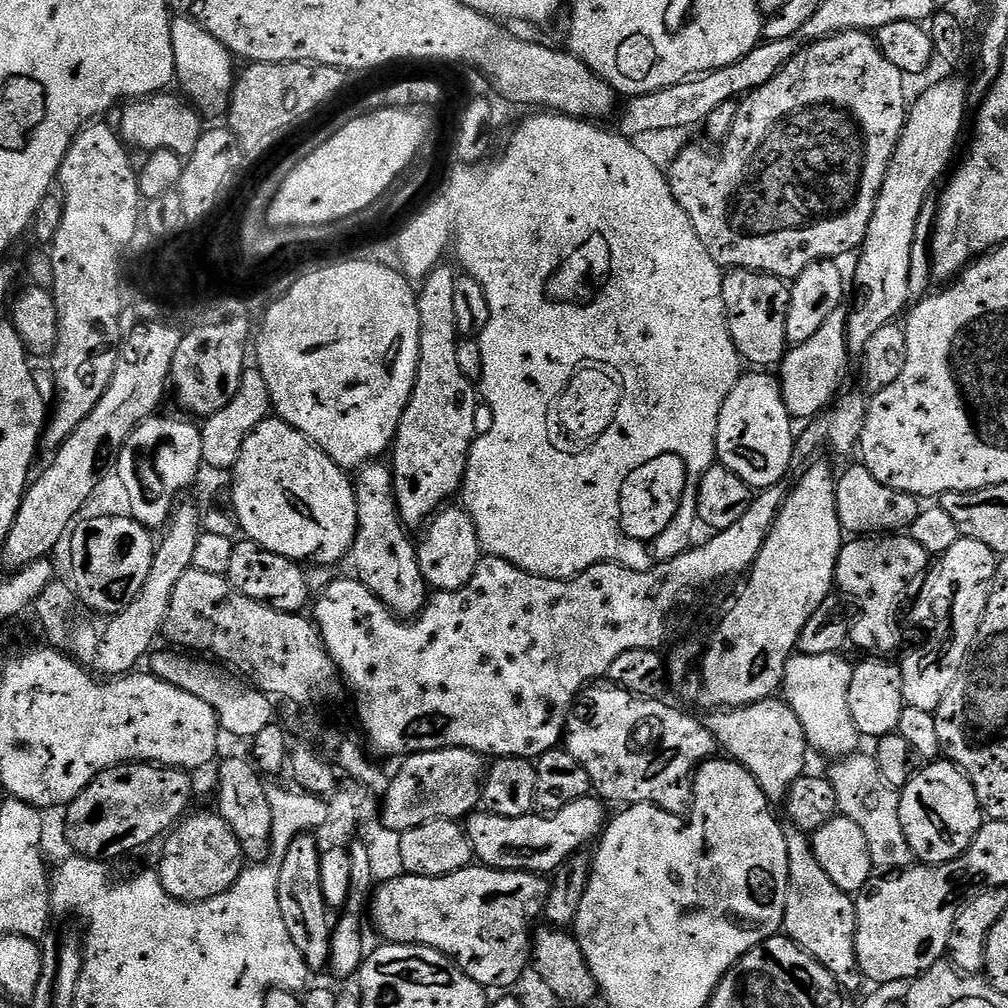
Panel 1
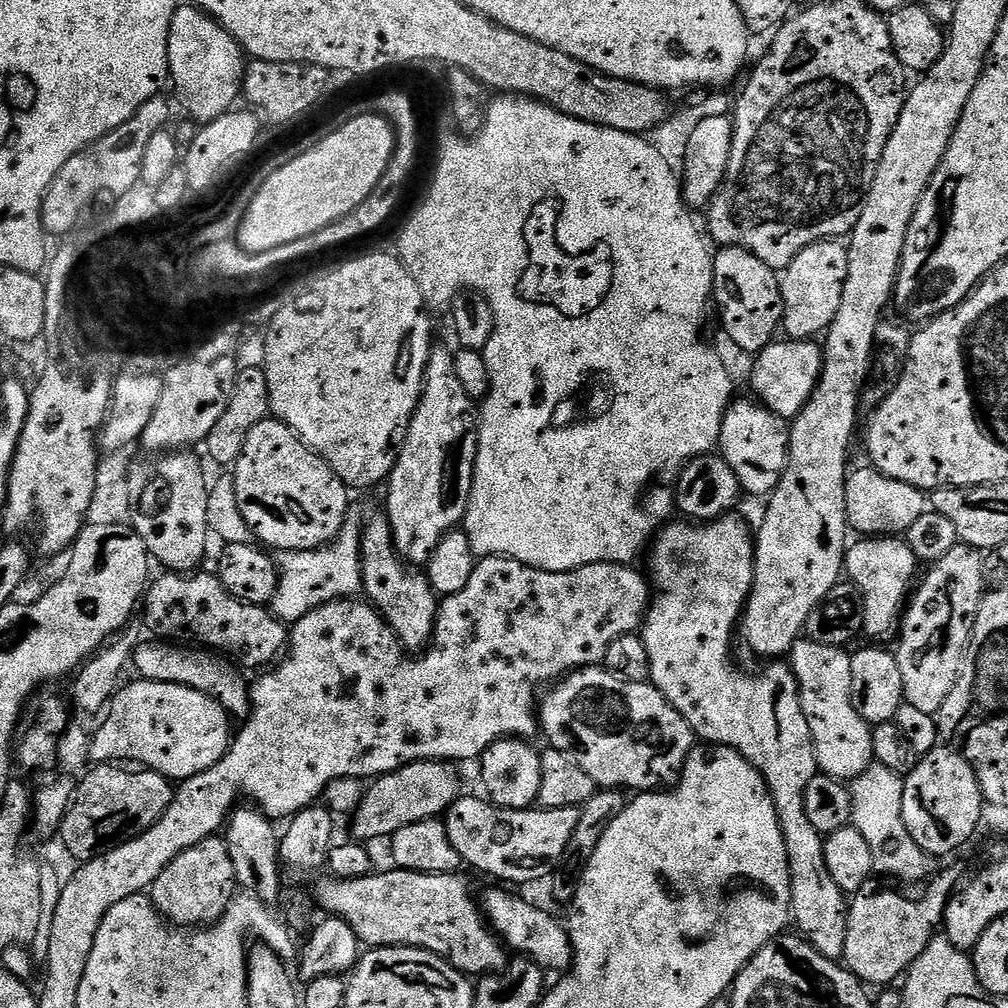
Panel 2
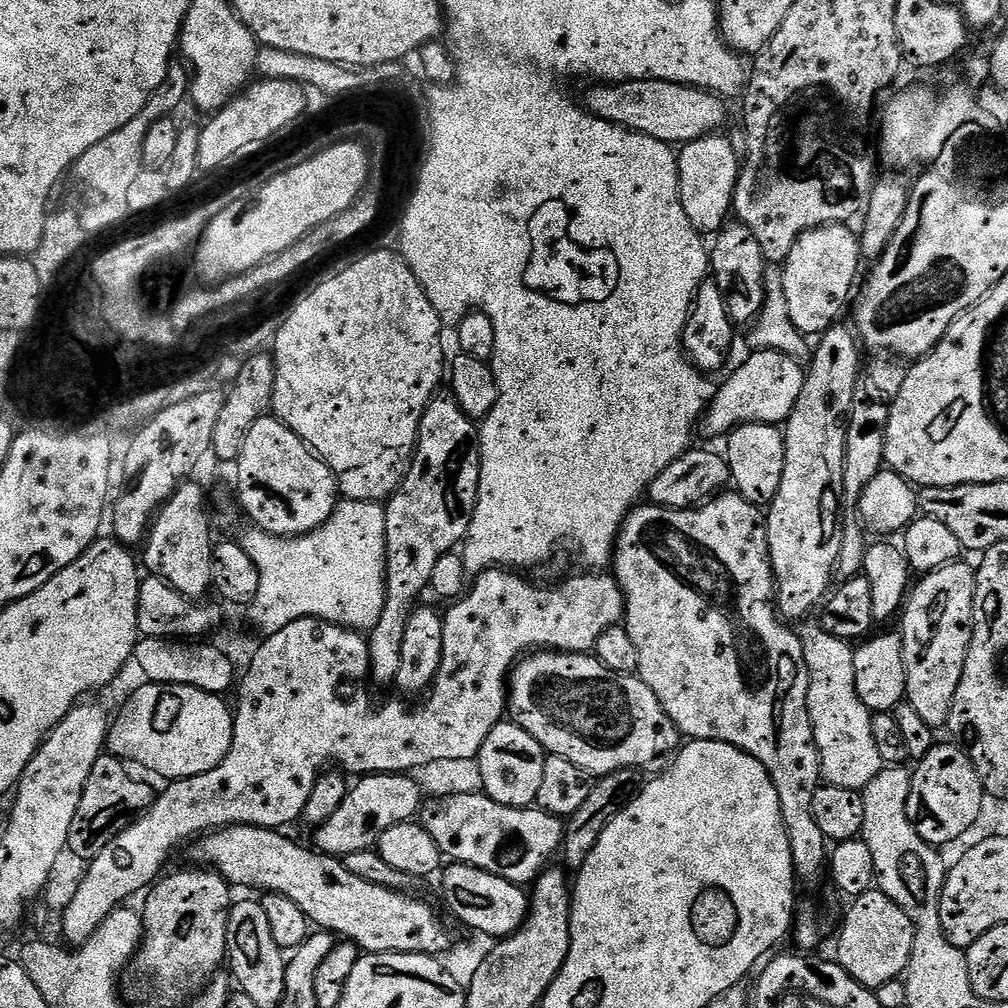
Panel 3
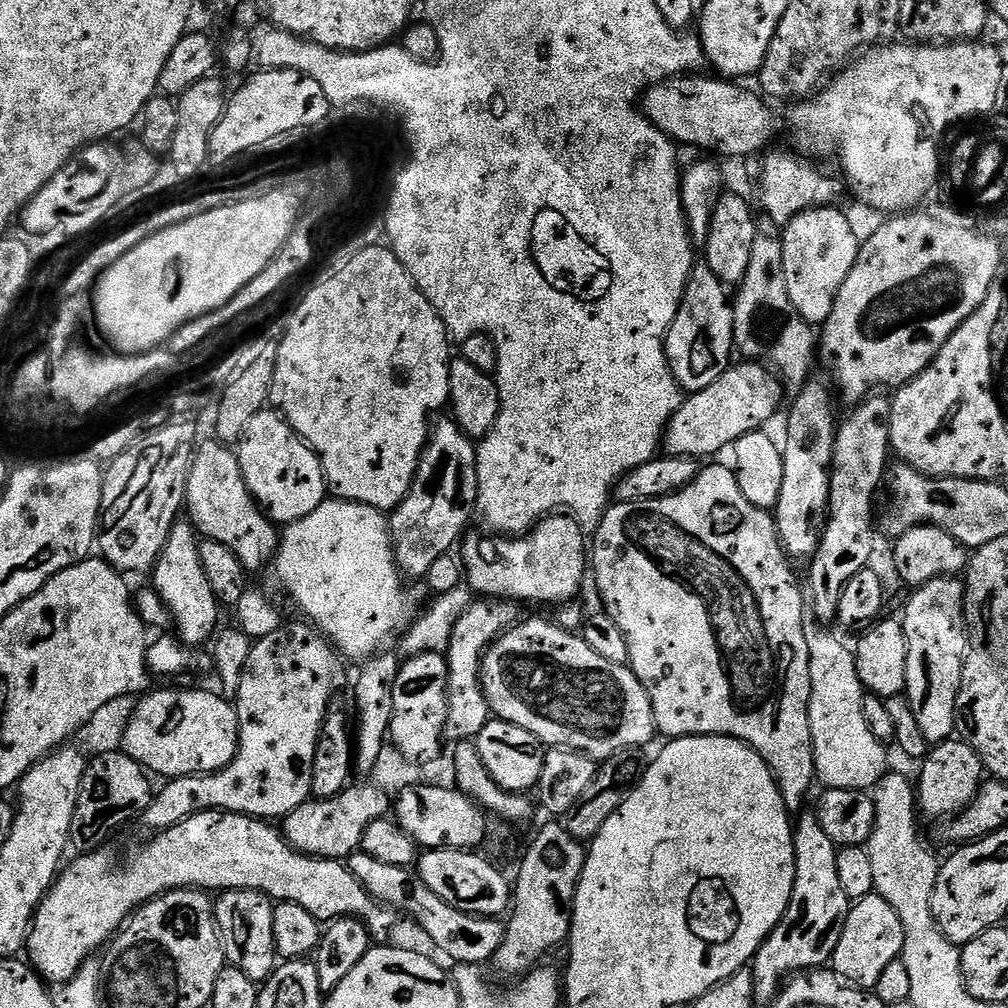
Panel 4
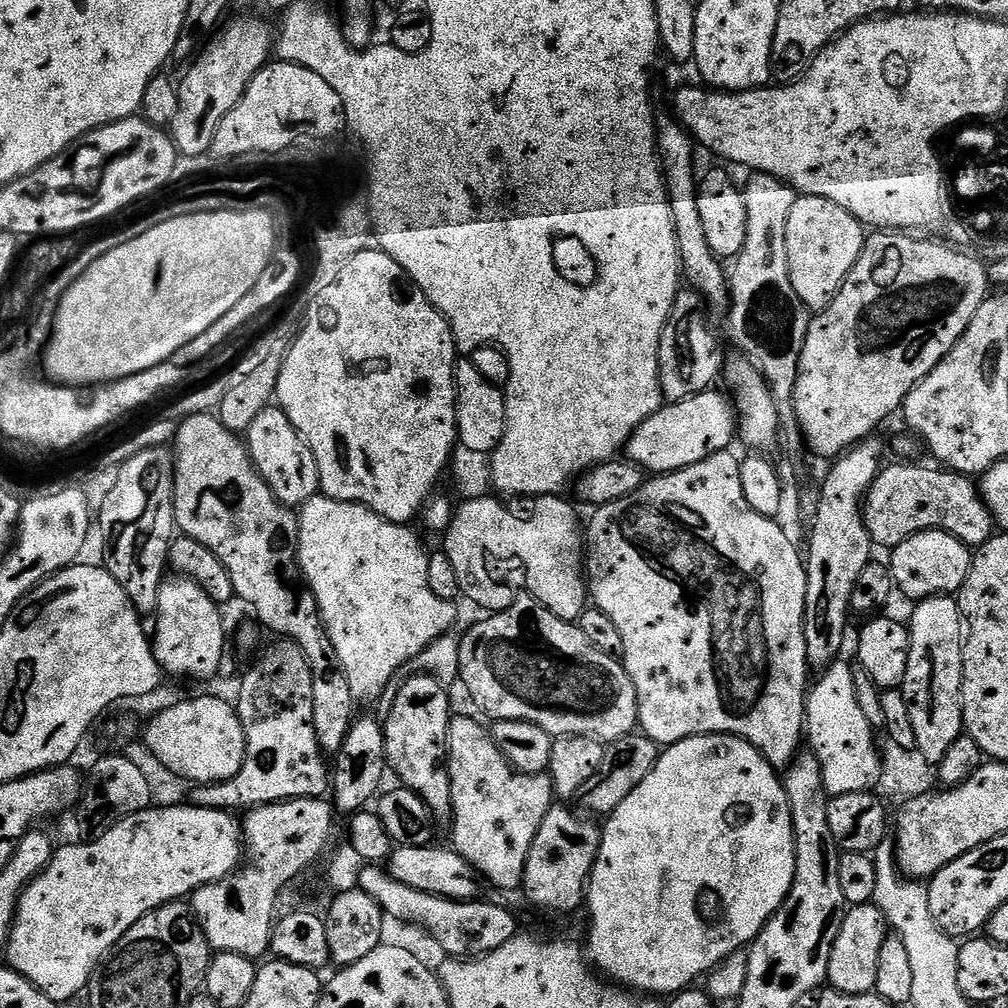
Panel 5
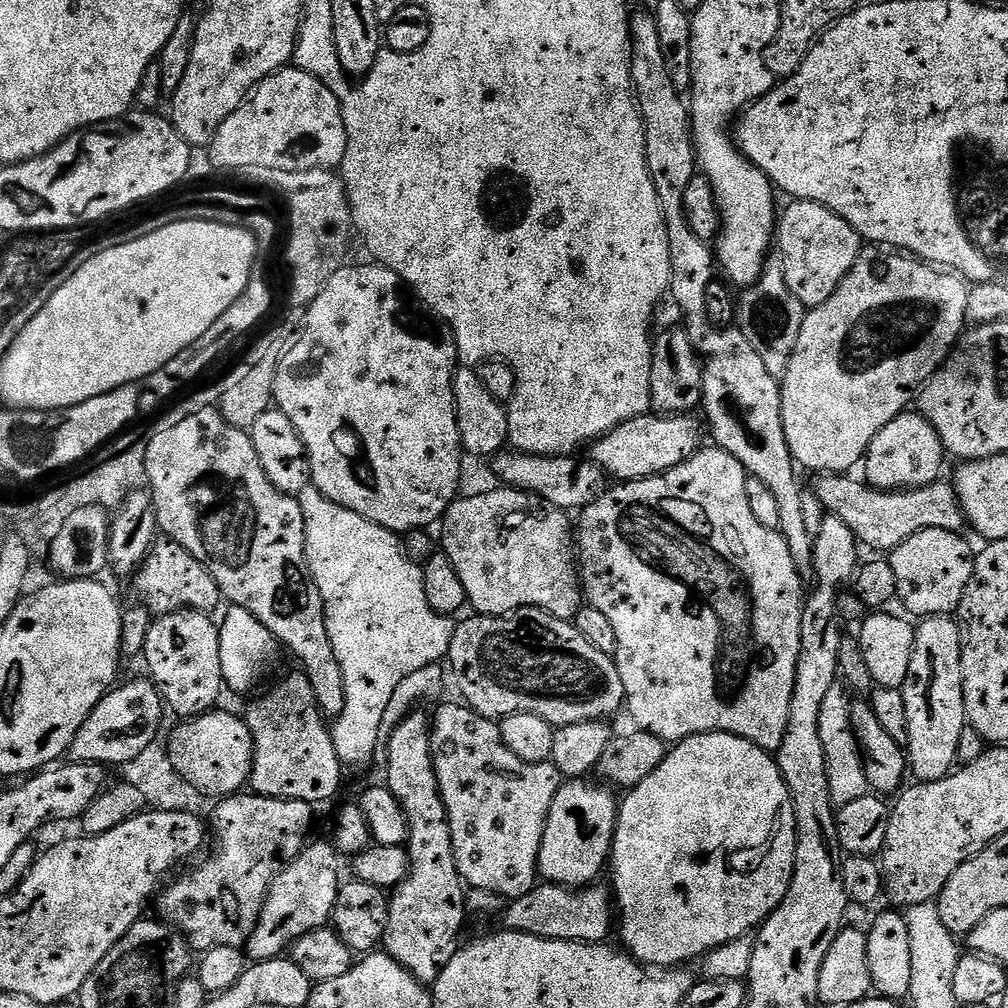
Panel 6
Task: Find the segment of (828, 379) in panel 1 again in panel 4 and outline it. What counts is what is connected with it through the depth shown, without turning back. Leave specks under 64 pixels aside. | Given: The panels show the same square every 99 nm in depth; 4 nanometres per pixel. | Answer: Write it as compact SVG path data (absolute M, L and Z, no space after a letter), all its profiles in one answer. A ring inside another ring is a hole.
M738 362L733 363L728 371L724 372L721 377L718 378L713 385L707 386L704 390L698 390L697 392L691 393L685 399L684 403L680 405L680 409L674 414L674 418L670 418L670 422L668 423L668 429L664 432L664 438L662 441L662 448L667 455L670 456L690 456L693 458L701 458L700 456L712 456L708 458L716 458L720 451L723 448L731 449L737 442L738 438L742 438L746 434L750 434L751 432L759 432L763 424L769 419L771 416L779 413L781 411L780 407L780 399L785 399L785 386L782 383L779 375L775 371L769 370L763 363L759 362L740 362L742 364L738 364Z

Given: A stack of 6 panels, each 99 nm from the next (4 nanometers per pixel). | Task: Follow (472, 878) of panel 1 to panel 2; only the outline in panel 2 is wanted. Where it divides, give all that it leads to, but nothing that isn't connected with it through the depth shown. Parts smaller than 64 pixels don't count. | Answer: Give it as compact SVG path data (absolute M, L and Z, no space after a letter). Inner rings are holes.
M399 870L351 878L337 878L328 874L325 880L317 882L314 899L323 911L325 908L325 913L340 916L346 923L351 924L361 945L369 949L389 946L424 948L472 978L503 973L510 963L509 953L500 937L492 931L477 897L476 900L472 897L471 886L462 877L463 875L455 872L443 872L435 876Z

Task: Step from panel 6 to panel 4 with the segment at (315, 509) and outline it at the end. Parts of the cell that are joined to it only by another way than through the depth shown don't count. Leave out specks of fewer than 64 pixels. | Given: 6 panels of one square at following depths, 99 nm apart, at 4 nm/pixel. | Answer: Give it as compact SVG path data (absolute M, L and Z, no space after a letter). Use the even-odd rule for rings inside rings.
M325 499L314 514L283 529L274 568L275 564L276 576L289 598L349 661L363 662L375 656L395 632L396 636L411 627L422 611L419 587L408 589L396 567L390 520L378 508Z

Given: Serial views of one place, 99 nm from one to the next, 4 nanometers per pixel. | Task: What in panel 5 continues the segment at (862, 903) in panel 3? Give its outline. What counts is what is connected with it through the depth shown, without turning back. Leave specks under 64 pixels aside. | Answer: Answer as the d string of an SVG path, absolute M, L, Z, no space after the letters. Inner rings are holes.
M854 904L844 913L844 921L838 930L838 938L834 938L834 946L830 950L830 966L827 983L835 991L845 992L851 996L866 996L875 989L878 982L878 958L881 957L882 944L890 936L888 919L882 914L877 904Z

